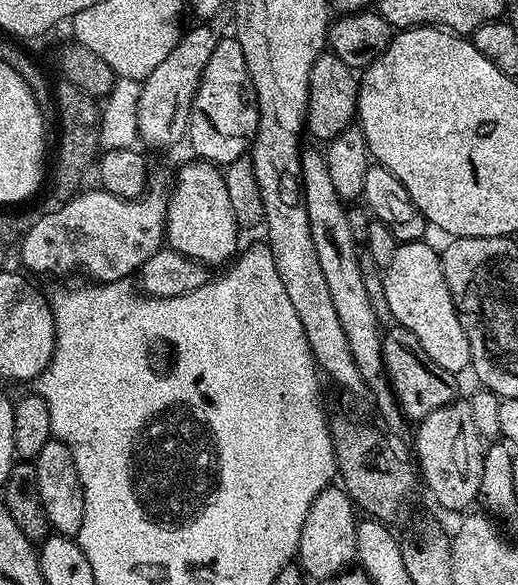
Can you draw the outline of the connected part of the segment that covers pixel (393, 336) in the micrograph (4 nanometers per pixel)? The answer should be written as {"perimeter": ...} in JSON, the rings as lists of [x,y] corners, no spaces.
{"perimeter":[[[399,326],[389,327],[382,336],[382,358],[388,385],[392,388],[392,393],[396,395],[396,402],[401,412],[409,421],[422,421],[430,414],[434,414],[434,410],[451,404],[457,399],[457,373],[446,370],[443,366],[438,366],[438,362],[431,360],[430,354],[422,350],[418,338],[414,338],[410,330]]]}

